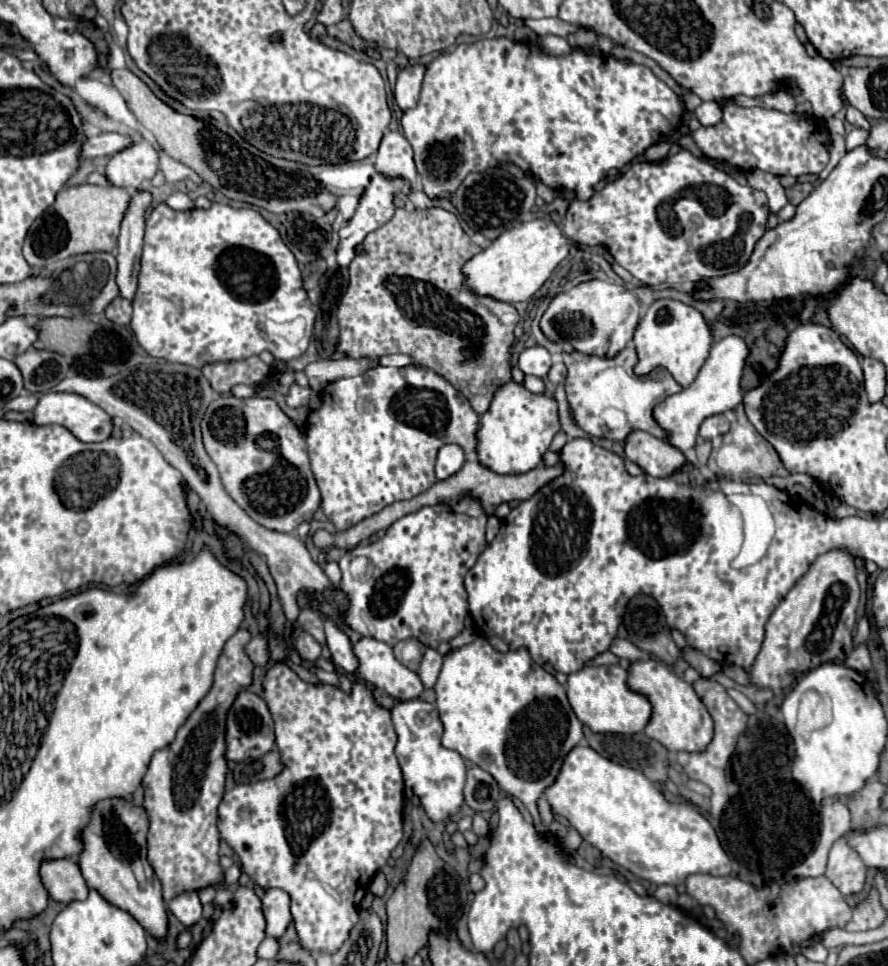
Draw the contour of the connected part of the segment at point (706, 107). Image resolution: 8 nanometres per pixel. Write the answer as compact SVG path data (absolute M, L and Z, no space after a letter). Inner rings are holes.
M704 101L696 111L694 115L698 117L698 121L702 125L714 125L720 121L722 117L722 107L716 103L716 101Z

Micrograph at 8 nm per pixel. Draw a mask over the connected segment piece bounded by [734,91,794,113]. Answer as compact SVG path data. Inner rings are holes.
M774 91L774 93L766 93L762 97L756 97L756 99L750 99L750 97L744 97L744 95L738 95L734 99L738 105L760 105L760 107L768 107L768 109L778 109L782 113L792 113L794 111L794 97L786 91Z

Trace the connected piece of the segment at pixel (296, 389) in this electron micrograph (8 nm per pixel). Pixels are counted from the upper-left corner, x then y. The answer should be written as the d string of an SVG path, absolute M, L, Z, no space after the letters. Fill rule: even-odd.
M292 383L292 387L286 393L286 403L288 403L288 407L298 409L298 407L308 403L308 397L310 397L310 389L308 387L300 387L298 383Z

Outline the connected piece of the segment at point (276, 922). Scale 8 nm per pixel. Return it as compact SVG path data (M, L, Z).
M268 889L262 897L262 905L266 917L266 935L282 937L292 921L290 895L282 889Z

